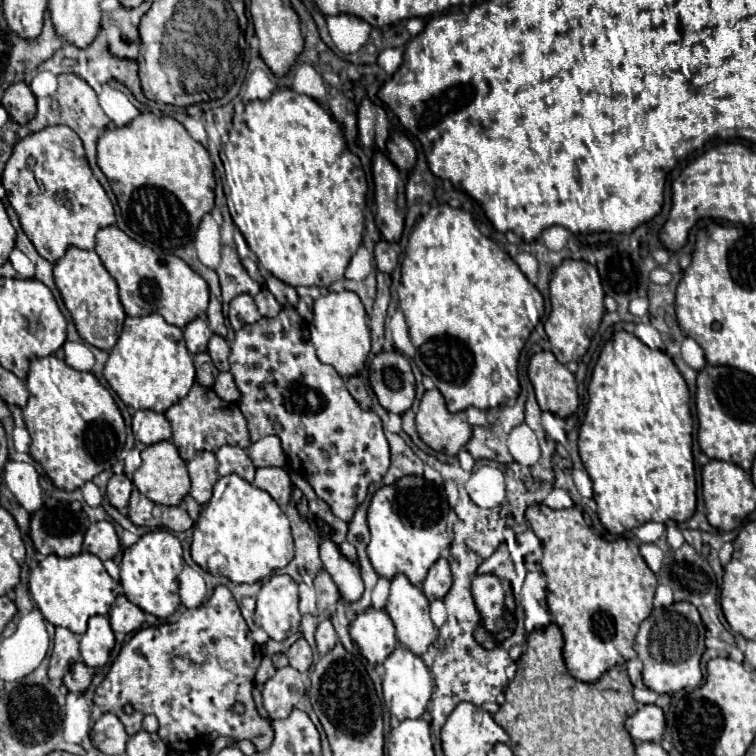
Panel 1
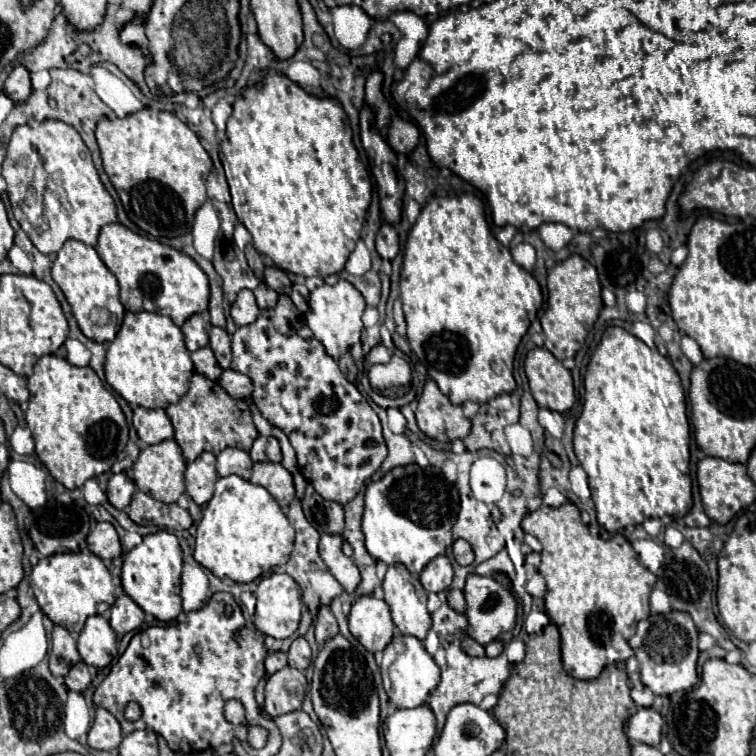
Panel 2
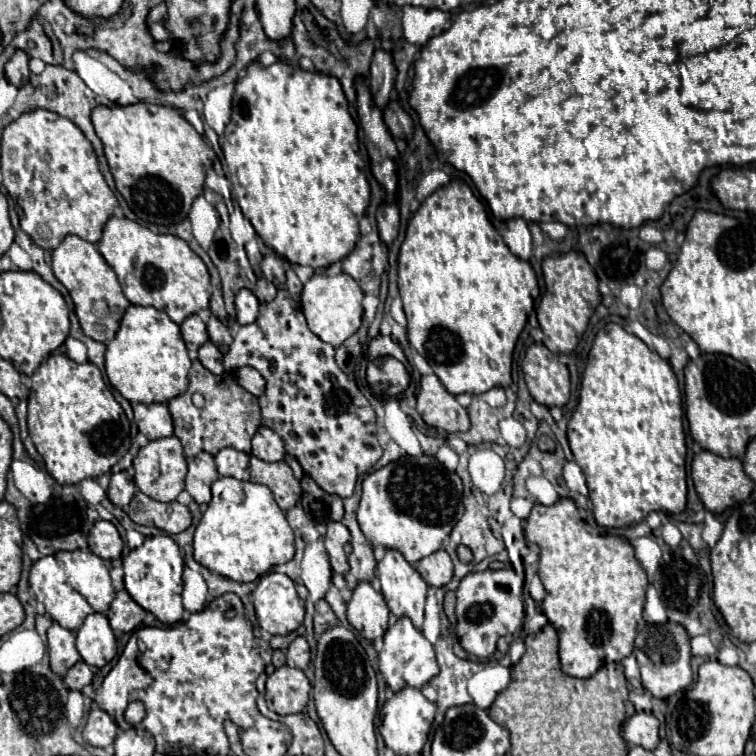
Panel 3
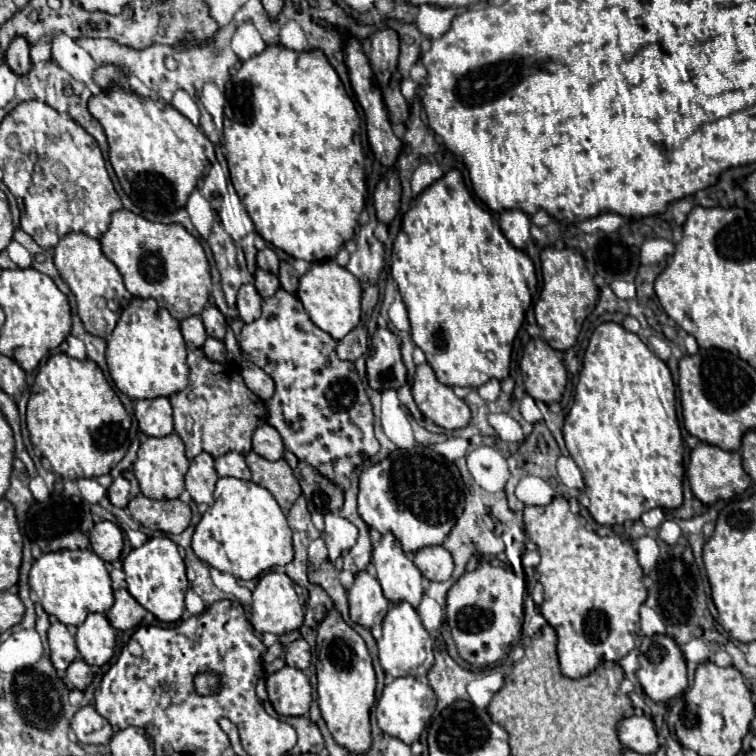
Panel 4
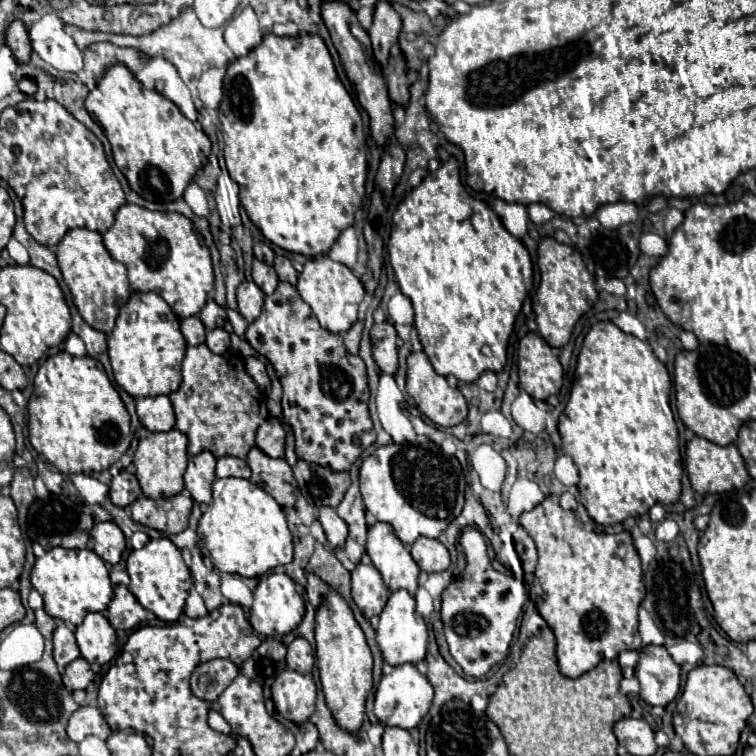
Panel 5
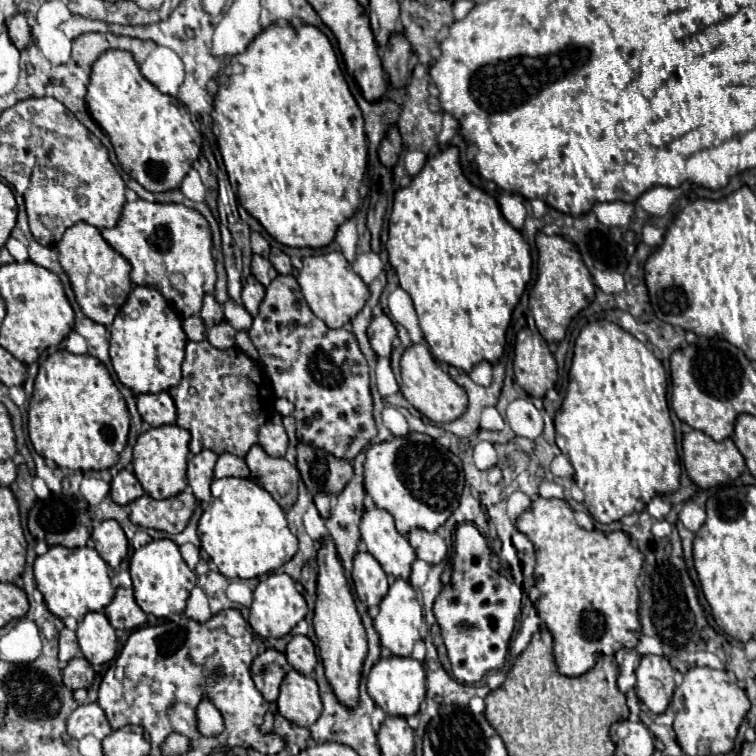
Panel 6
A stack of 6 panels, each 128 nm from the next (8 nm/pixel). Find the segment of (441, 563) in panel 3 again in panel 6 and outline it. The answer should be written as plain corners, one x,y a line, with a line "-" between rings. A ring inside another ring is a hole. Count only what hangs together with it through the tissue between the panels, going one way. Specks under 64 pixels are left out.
416,528
416,530
412,530
412,532
408,534
408,542
410,542
410,546
414,548
416,556
418,556
420,560
428,562
430,566
440,564
440,562
444,562
444,558
446,558
448,548
446,548
444,540
442,540
436,532
426,532
426,530

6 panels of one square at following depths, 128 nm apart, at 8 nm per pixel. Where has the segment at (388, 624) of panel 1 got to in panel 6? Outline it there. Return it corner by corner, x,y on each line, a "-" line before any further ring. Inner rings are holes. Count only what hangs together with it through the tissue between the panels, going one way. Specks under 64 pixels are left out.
368,552
356,554
352,580
354,580
356,596
366,608
378,606
380,600
388,594
388,576
384,574
384,570
376,562
376,558

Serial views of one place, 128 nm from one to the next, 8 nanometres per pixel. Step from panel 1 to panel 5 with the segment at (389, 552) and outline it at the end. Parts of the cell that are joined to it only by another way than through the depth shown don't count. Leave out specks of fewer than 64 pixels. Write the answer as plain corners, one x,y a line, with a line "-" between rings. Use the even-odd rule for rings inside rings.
426,438
414,444
380,446
360,466
360,492
362,492
362,502
366,510
378,522
390,524
404,546
412,546
420,536
438,538
446,530
446,526
460,516
464,506
464,488
466,488
466,480
458,460
454,456
450,458
444,456
440,446

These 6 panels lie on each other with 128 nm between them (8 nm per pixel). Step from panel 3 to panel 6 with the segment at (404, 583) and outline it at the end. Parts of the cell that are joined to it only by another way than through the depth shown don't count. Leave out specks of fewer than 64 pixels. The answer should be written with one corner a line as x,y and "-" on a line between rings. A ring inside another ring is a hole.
368,510
362,516
360,532
368,552
380,562
388,576
410,580
412,562
416,560
414,548
408,544
406,536
398,534
394,518
386,510

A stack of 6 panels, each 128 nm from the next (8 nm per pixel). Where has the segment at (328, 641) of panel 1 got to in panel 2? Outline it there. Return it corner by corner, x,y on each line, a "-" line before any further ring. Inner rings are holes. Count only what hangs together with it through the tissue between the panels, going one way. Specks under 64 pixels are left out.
320,606
318,618
316,618
316,642
320,646
324,646
326,640
330,640
336,634
338,634
338,622
336,622
334,614
330,612
328,606

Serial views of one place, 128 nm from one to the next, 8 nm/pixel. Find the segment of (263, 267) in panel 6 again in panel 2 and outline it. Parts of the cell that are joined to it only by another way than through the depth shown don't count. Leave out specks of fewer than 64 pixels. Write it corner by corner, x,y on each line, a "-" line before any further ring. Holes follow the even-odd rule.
264,282
254,290
254,296
258,300
258,306
264,308
274,308
278,304
278,294
272,292
272,288
268,288

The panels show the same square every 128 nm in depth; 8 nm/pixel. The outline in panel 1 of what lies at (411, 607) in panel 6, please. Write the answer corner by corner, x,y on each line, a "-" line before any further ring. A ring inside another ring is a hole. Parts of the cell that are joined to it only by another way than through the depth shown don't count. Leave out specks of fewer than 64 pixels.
398,646
392,656
384,662
384,678
382,678
382,688
384,688
384,702
390,710
392,716
398,720
412,720
420,718
430,702
432,696
432,684
430,684
430,670
424,666
422,658
414,656
408,652
408,648

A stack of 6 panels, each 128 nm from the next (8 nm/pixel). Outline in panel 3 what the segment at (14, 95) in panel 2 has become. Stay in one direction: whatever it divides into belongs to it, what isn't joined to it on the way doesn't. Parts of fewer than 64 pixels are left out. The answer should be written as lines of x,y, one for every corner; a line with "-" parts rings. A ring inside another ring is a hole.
20,50
14,52
14,56
6,64
6,78
16,88
22,88
22,86
28,84
30,70
28,70
28,56
26,56
26,52
20,52

